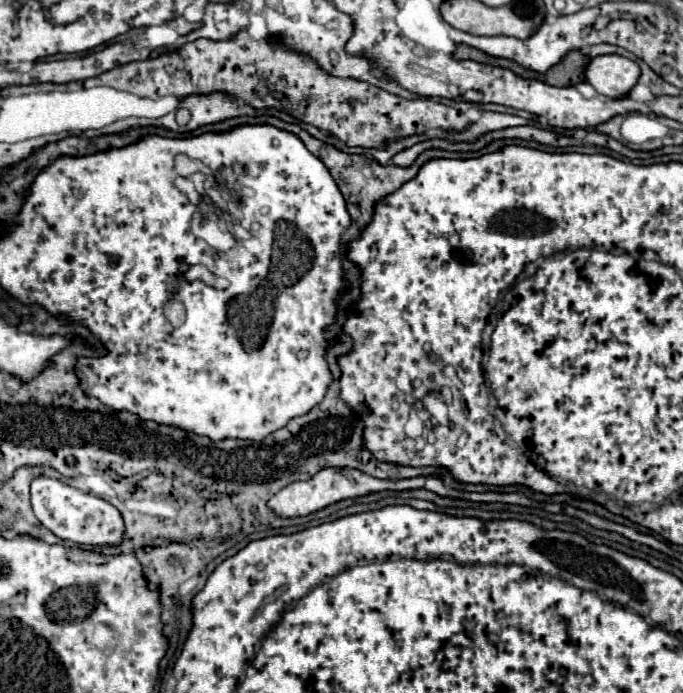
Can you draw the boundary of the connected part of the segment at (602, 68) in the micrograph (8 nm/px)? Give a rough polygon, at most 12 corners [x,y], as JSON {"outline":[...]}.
{"outline":[[596,56],[586,82],[598,94],[624,98],[640,66],[624,56]]}

